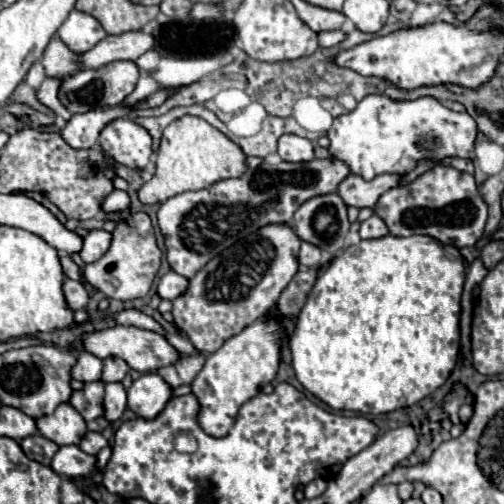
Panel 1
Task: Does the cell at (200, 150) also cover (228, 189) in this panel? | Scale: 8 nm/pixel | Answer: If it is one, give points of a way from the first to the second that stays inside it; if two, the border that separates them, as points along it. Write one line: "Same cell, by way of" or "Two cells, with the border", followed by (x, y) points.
Two cells, with the border (161, 204), (168, 200), (168, 198), (177, 196), (182, 192), (203, 190), (222, 180), (241, 178), (249, 169)

